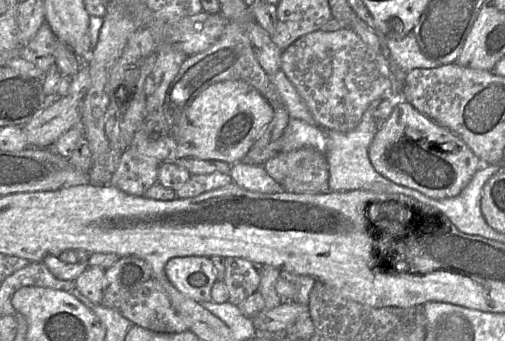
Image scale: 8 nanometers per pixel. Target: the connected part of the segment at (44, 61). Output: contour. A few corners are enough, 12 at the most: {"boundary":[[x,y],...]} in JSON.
{"boundary":[[45,22],[21,48],[42,77],[55,65],[56,38]]}

